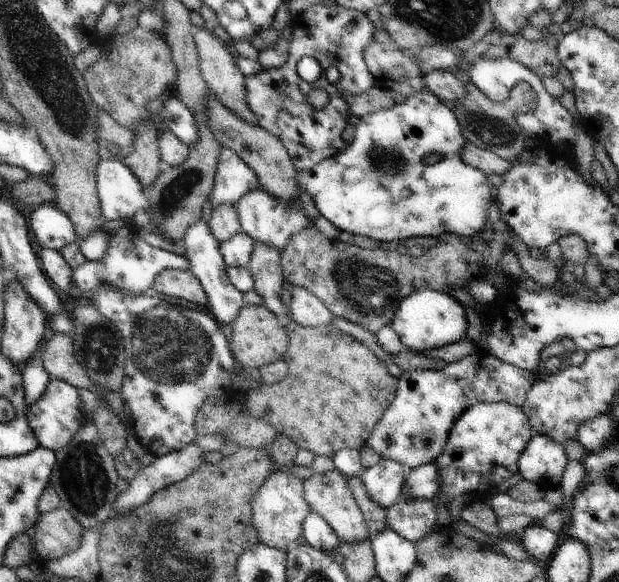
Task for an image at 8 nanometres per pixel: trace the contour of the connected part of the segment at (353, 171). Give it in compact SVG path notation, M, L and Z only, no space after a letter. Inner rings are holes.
M426 88L411 97L406 97L403 104L395 104L393 108L379 110L372 114L363 116L355 128L355 138L350 144L346 144L337 155L331 156L319 162L311 171L299 174L298 184L301 190L305 190L315 201L317 210L329 222L333 223L341 232L357 234L382 242L405 242L409 238L441 238L445 233L461 235L463 237L475 237L484 230L485 224L489 219L489 208L496 202L495 189L490 184L487 174L462 162L460 151L466 144L466 139L462 136L462 131L450 106L441 101L435 94Z

